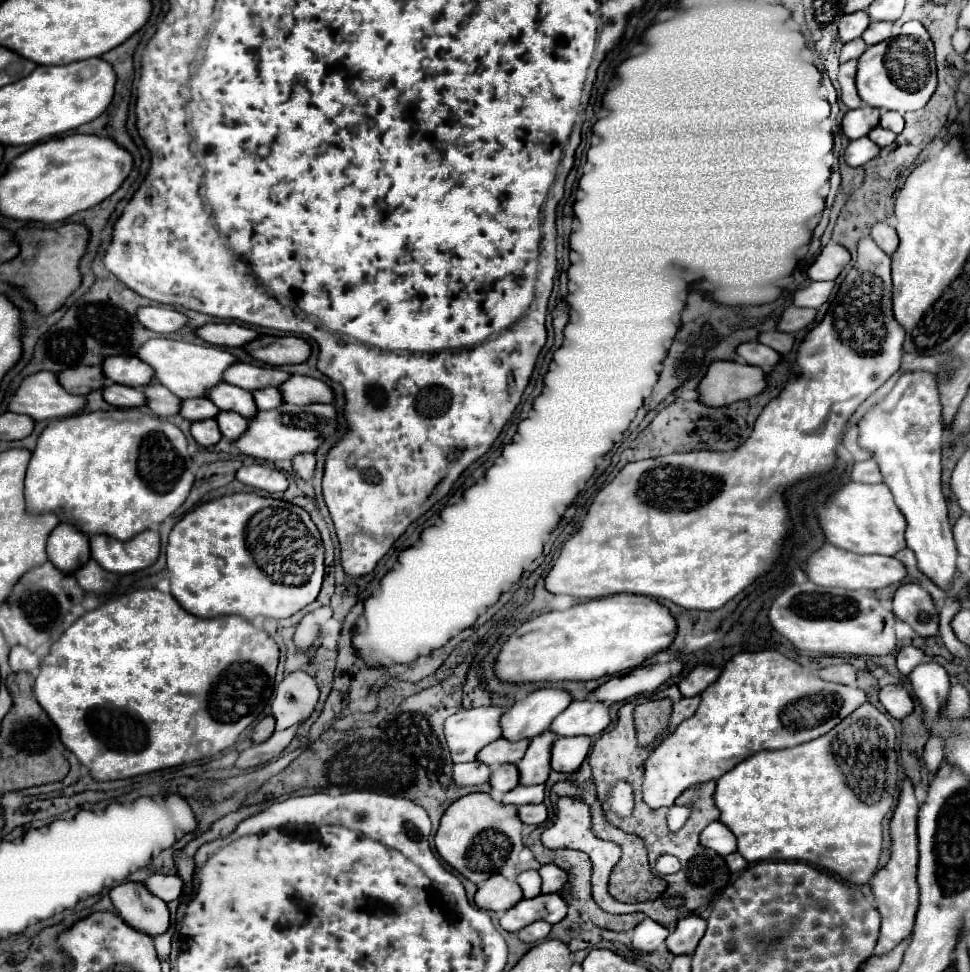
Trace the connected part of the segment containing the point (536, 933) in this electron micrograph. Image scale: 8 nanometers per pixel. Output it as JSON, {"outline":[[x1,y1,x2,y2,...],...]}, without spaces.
{"outline":[[539,920,539,922,529,924,527,928,519,930,519,940,521,940,521,942,525,942,525,944,535,944,535,942,539,942,539,940,547,938,547,934,549,934,549,932,551,932,551,924,547,924,547,922]]}

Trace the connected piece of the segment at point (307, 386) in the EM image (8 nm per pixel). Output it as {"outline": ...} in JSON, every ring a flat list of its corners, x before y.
{"outline":[[291,376,287,384,281,386,287,404,331,404,335,400,333,390,323,382,309,376]]}

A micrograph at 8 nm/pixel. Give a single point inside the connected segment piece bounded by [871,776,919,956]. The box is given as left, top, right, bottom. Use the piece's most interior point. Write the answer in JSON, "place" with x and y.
{"place":[895,888]}

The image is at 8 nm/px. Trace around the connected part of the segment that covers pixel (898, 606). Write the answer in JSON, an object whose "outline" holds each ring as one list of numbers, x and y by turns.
{"outline":[[919,584,899,586,893,596,893,612,919,636,935,636,939,632,939,612,931,596]]}

